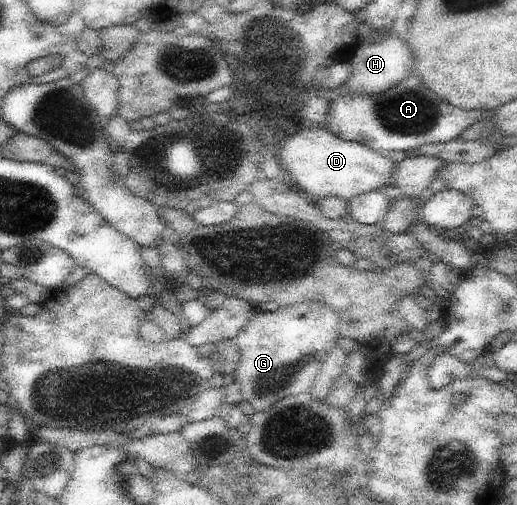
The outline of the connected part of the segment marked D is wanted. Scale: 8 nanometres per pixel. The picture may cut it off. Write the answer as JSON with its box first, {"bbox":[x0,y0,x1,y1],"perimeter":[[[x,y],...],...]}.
{"bbox":[278,127,394,201],"perimeter":[[[325,127],[298,130],[283,140],[278,158],[286,180],[313,201],[329,196],[349,201],[358,194],[394,187],[394,160],[363,144],[342,140]]]}

